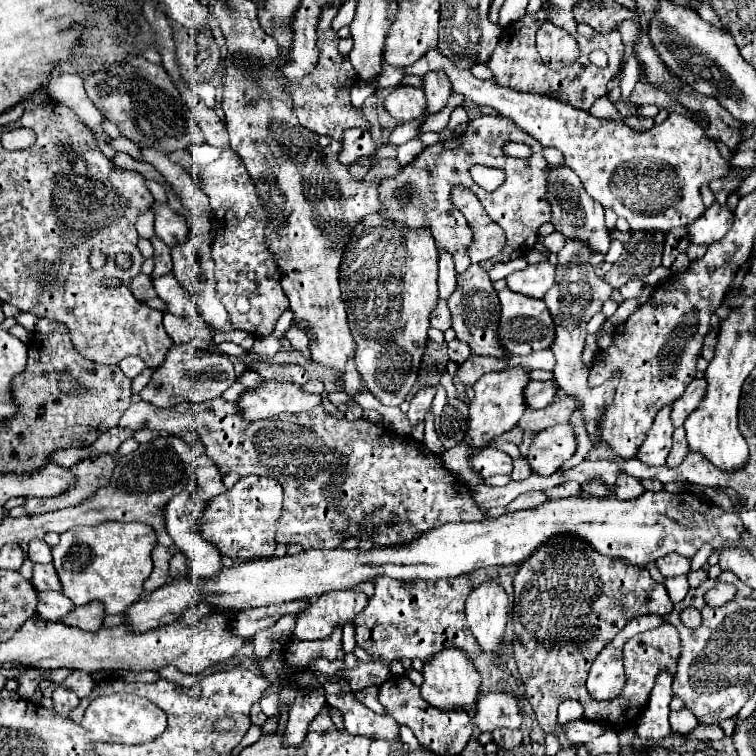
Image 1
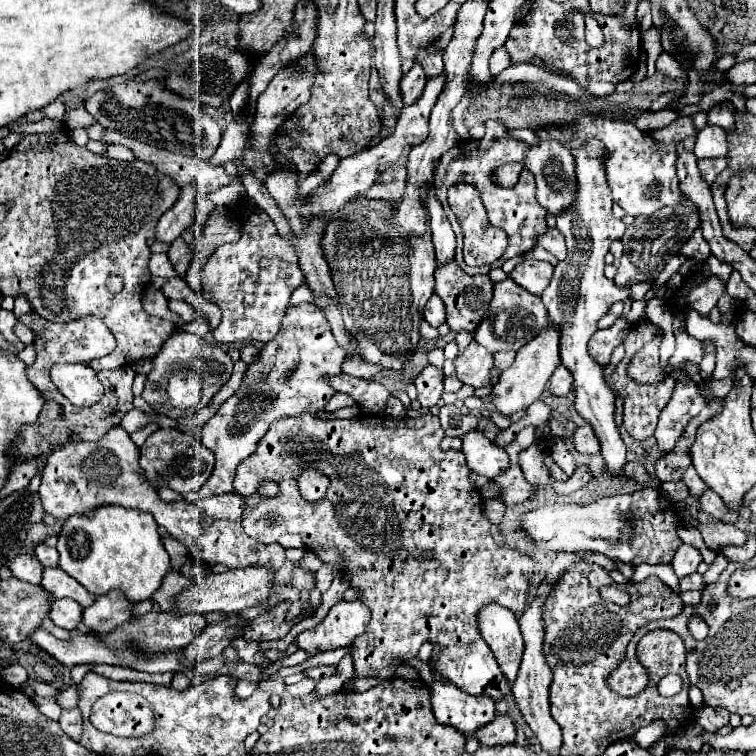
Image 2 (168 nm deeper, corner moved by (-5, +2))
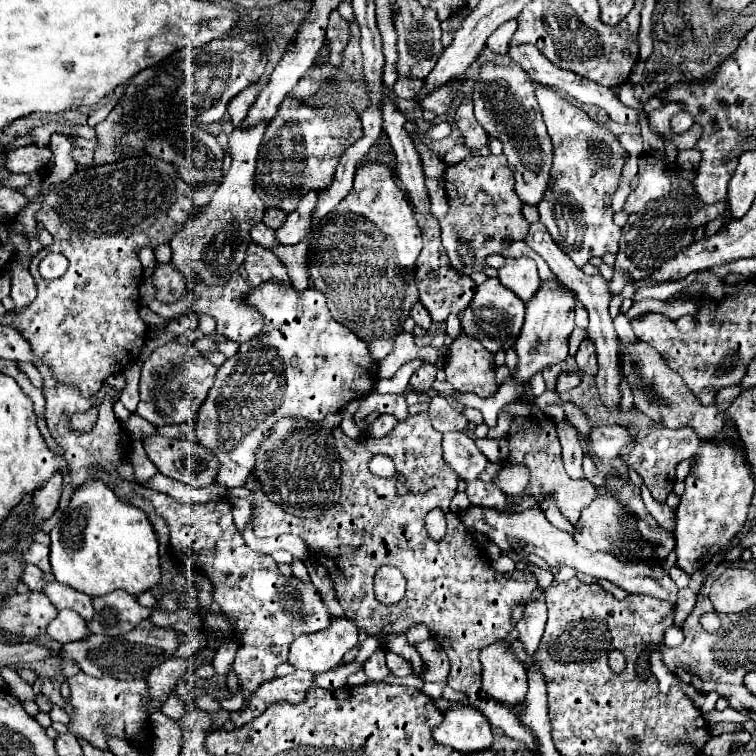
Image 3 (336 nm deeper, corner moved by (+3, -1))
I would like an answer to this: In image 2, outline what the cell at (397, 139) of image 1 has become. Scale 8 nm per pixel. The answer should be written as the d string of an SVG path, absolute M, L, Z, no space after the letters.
M435 43L425 45L423 49L419 49L417 53L417 61L423 65L427 77L435 77L443 71L443 59L441 59L441 51L435 47Z

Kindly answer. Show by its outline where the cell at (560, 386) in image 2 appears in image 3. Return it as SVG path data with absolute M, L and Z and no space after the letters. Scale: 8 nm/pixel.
M561 372L557 376L557 382L555 382L555 390L557 392L567 392L571 388L575 388L579 384L579 374L577 372Z

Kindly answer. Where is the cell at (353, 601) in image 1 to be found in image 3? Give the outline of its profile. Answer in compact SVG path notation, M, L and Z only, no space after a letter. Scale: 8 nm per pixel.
M333 616L329 628L295 638L287 662L297 670L309 670L313 674L327 672L357 644L357 632L357 626L349 618Z

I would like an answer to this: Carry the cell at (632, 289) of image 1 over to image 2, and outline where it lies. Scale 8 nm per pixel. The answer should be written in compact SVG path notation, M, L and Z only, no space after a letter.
M587 137L587 141L579 149L571 149L571 153L575 157L575 179L579 181L579 193L575 193L575 205L571 205L571 209L565 209L557 217L557 229L567 241L569 255L565 261L559 261L555 265L551 283L543 291L541 299L549 311L551 321L561 331L561 361L575 379L575 409L595 429L601 443L601 455L609 471L613 475L621 475L625 467L625 443L619 437L617 425L613 421L615 395L603 379L603 367L589 357L587 343L597 331L597 321L609 311L611 303L629 299L629 287L619 289L603 275L603 255L609 253L609 247L615 239L623 237L625 223L621 219L615 219L611 213L613 199L603 169L603 143L595 137Z

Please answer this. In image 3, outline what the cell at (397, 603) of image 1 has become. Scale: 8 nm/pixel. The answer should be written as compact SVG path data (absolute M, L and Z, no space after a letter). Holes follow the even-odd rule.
M427 412L401 420L383 438L363 436L363 442L357 442L339 426L333 428L333 438L341 464L341 500L315 518L297 518L281 504L275 504L263 490L261 480L255 474L249 474L243 486L253 496L251 526L255 536L299 536L309 550L311 562L327 568L345 616L363 628L367 636L377 638L377 650L389 650L389 636L407 634L411 626L425 624L431 638L437 640L449 656L451 672L447 684L453 690L463 692L469 698L469 704L489 718L493 728L521 740L535 752L531 732L521 728L523 724L519 724L511 708L499 700L491 700L491 696L485 698L481 684L483 668L479 662L479 648L505 638L513 630L513 610L537 588L535 574L521 566L515 566L515 570L507 574L497 572L493 564L483 558L481 546L459 520L459 514L449 510L461 478L443 460L443 434L433 428ZM375 454L391 456L397 472L403 474L405 480L399 482L397 478L371 474L369 462ZM433 508L441 508L447 518L443 540L433 540L425 530L425 514ZM385 564L397 566L407 580L403 600L389 606L379 602L373 590L375 572Z

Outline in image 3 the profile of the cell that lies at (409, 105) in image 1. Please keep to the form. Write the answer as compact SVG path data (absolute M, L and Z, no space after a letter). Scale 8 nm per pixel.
M399 78L399 80L393 84L393 92L395 92L399 98L413 100L413 98L417 98L421 86L423 86L423 82L421 82L419 78Z

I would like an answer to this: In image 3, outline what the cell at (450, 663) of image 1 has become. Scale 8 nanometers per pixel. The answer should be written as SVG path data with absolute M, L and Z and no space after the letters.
M451 702L441 714L443 722L433 728L435 742L459 752L477 752L491 746L491 724L477 708L465 702Z

